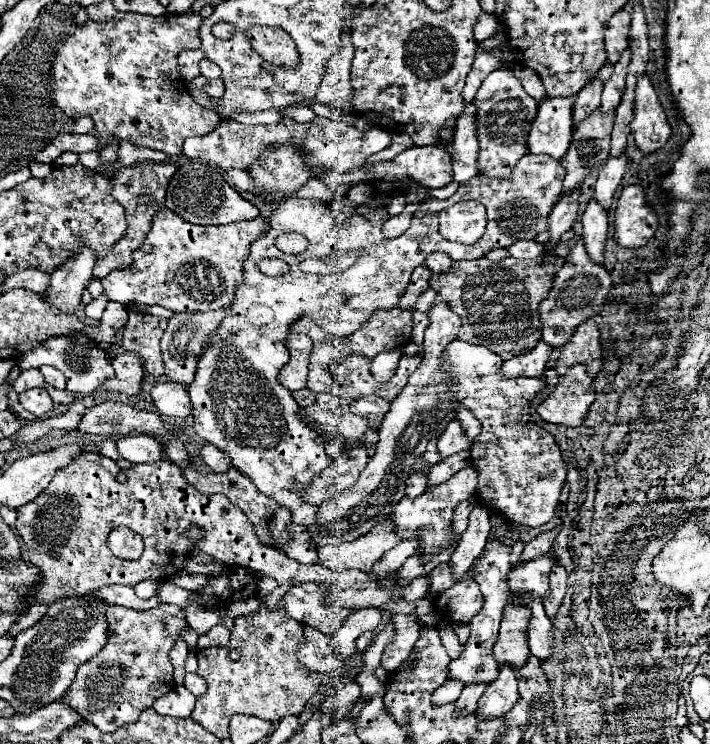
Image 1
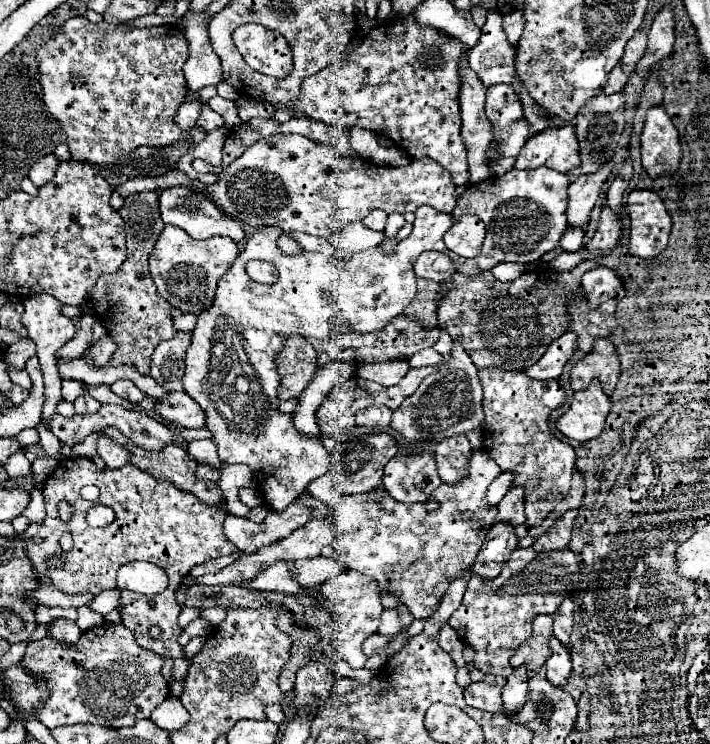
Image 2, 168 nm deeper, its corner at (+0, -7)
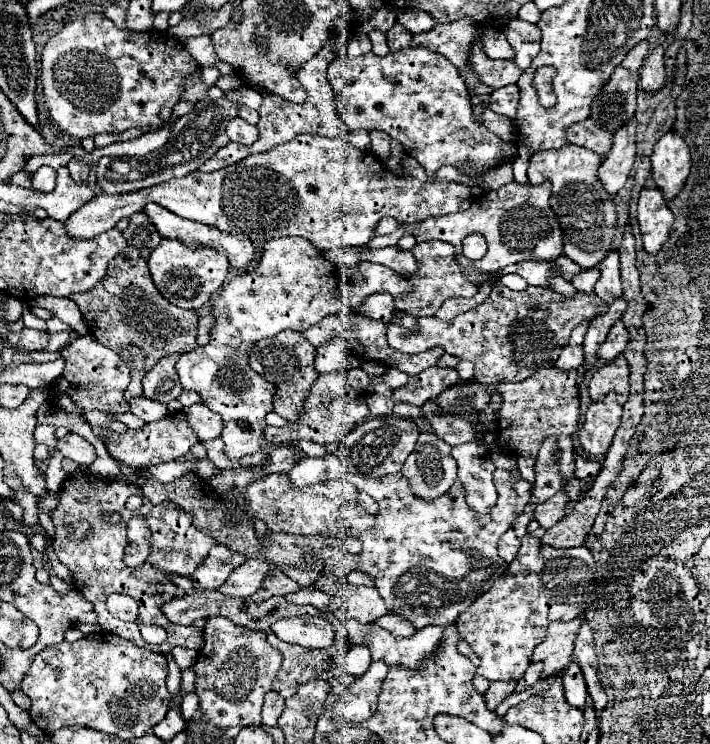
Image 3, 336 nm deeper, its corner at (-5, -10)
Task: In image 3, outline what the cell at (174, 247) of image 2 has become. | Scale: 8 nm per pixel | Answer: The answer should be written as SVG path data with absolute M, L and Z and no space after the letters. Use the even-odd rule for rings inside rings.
M162 238L158 248L148 258L148 268L156 288L168 302L186 310L200 310L212 298L212 294L216 294L224 284L230 264L226 256L222 256L222 252L214 248L192 250L192 248L186 248L186 244L182 244L180 240Z

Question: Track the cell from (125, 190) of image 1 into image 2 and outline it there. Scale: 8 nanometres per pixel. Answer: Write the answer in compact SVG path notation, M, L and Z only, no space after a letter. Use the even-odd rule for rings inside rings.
M139 193L139 195L131 195L129 199L125 199L119 215L123 217L123 223L125 223L127 257L121 263L121 269L117 269L115 273L109 273L109 275L101 275L97 279L97 285L87 293L87 303L89 303L91 311L93 311L93 317L99 317L103 321L107 333L115 339L115 345L117 345L115 353L109 359L109 365L111 367L131 365L141 375L147 375L149 373L149 363L151 363L153 349L161 341L171 339L177 333L177 329L173 327L173 311L171 311L171 305L157 295L157 289L153 285L153 279L149 275L149 265L147 265L147 259L149 259L149 255L151 255L153 247L155 247L155 241L157 241L161 229L165 227L163 221L161 221L159 209L157 209L157 197L159 197L159 193Z

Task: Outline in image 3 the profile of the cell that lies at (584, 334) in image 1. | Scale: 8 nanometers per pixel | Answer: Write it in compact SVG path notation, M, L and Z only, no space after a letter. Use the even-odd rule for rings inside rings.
M620 354L612 362L608 362L606 366L598 368L596 374L590 380L588 390L590 390L590 398L594 402L602 400L610 390L614 390L616 394L628 394L630 386L628 386L628 364L626 364L626 358Z

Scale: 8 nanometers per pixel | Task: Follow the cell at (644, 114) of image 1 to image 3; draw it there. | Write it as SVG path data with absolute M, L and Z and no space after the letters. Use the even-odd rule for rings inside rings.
M670 130L654 144L650 160L656 186L662 190L664 200L672 200L682 190L690 174L688 144L678 138L674 130Z

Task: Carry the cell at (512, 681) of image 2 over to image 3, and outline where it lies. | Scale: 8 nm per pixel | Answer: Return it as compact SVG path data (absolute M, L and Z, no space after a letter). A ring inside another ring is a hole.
M538 662L530 664L528 670L526 670L526 674L518 680L518 684L516 684L516 692L524 692L524 690L532 688L532 686L540 680L540 676L542 676L540 672L542 672L542 664L538 664Z

